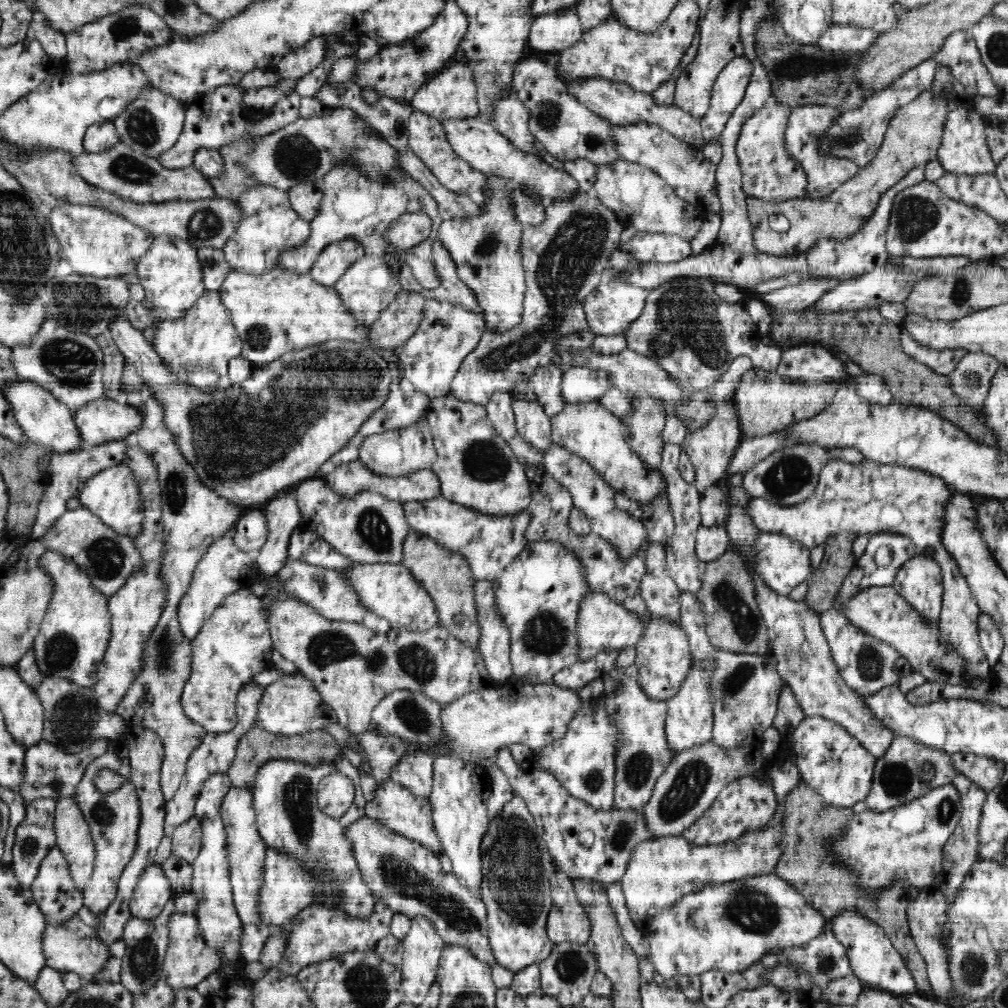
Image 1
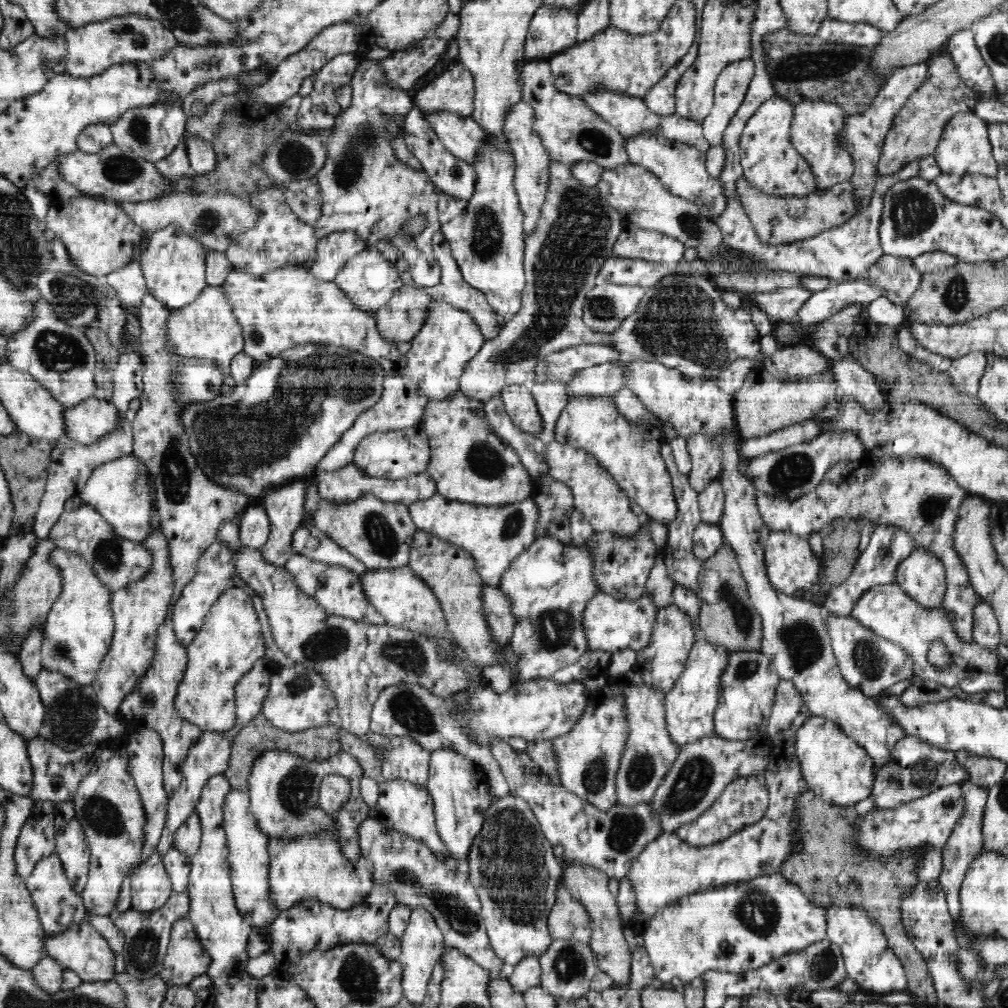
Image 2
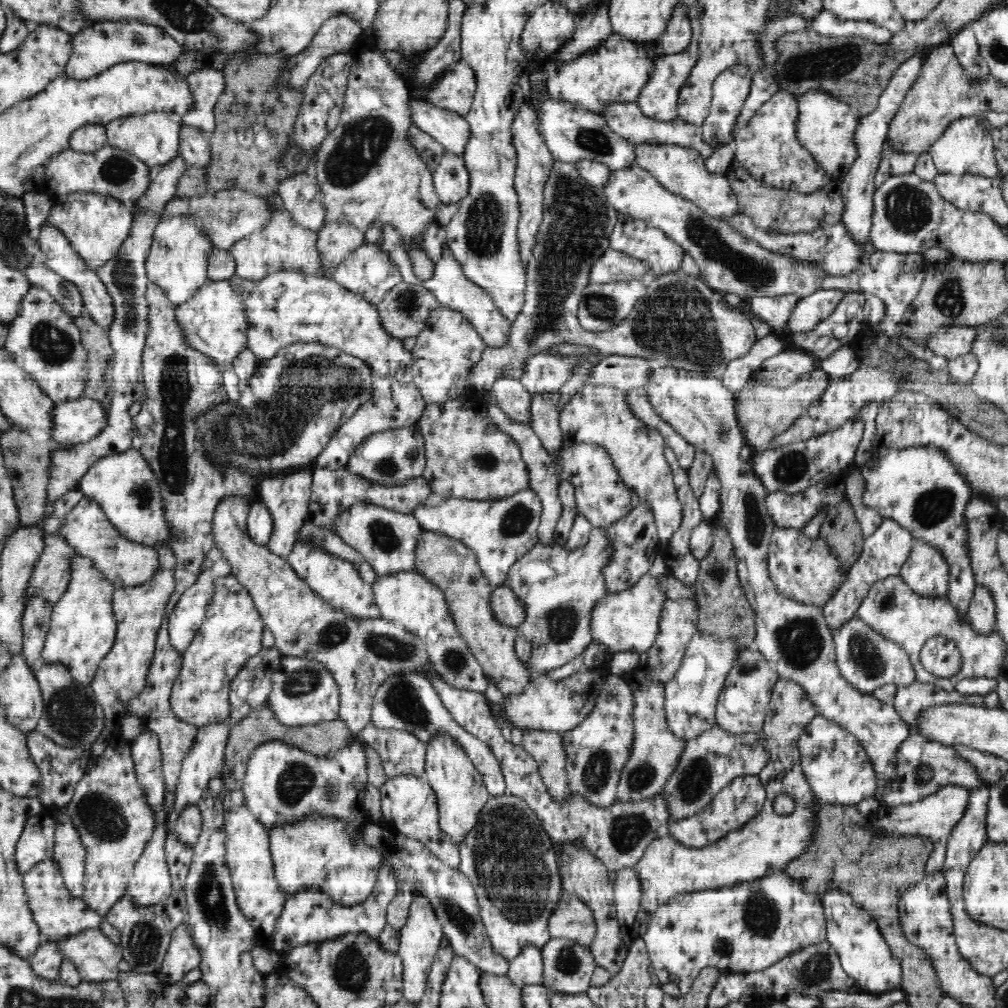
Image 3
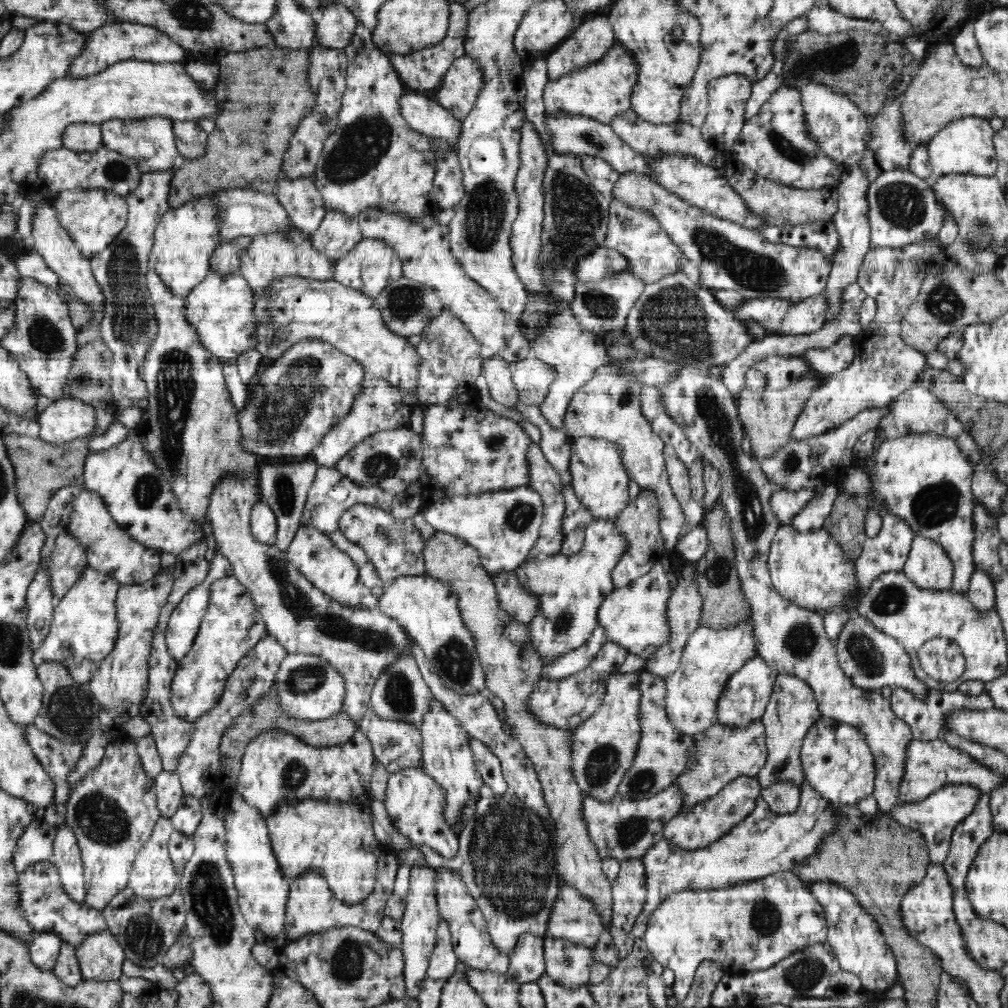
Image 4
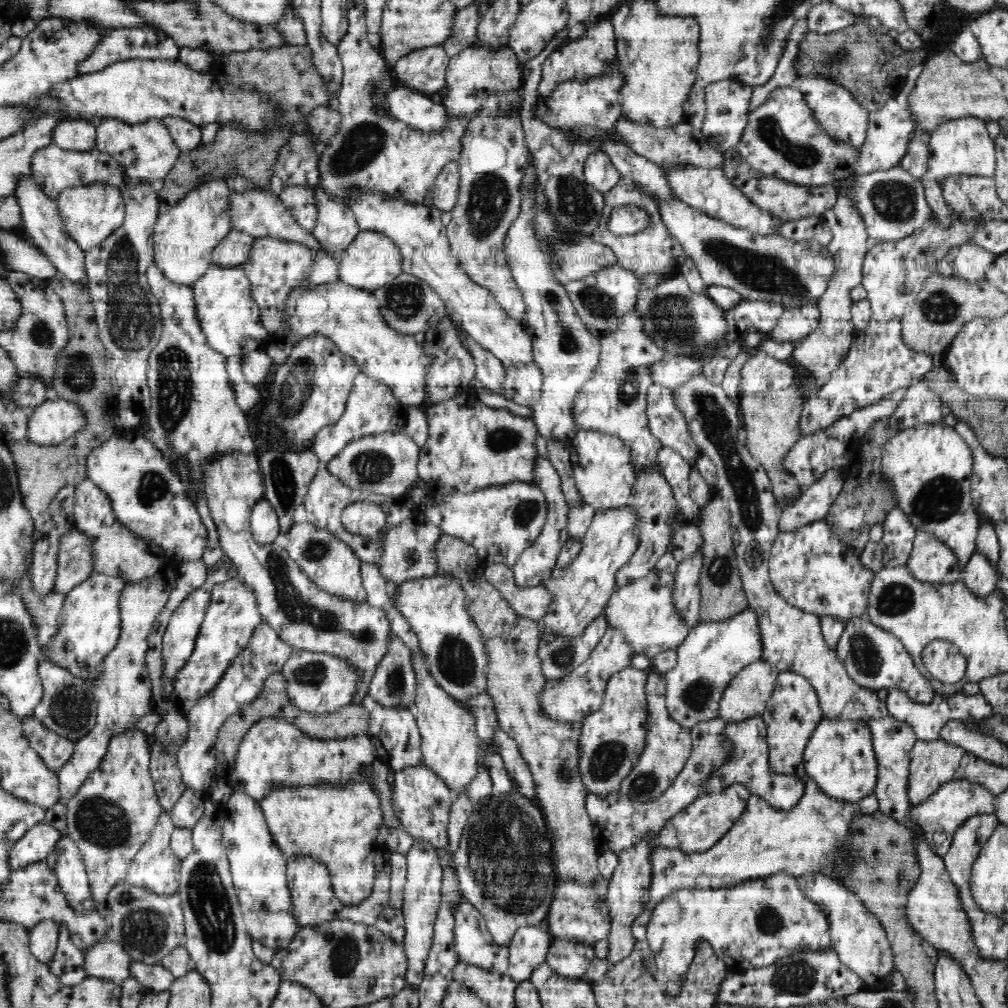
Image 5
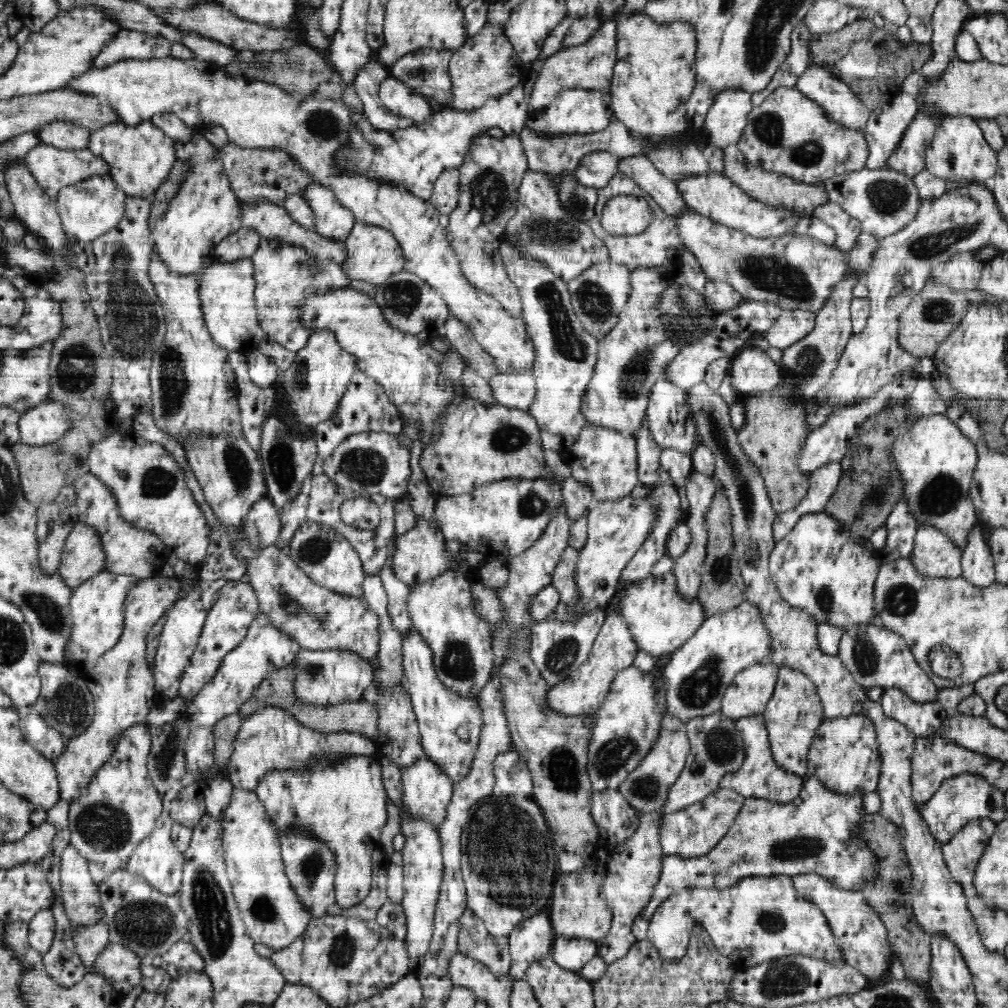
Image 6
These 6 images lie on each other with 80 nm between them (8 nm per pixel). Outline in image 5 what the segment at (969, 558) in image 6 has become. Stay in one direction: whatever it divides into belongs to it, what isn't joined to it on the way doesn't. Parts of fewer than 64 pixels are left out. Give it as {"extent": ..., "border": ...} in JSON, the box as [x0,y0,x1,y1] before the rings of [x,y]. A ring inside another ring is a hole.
{"extent":[962,550,997,599],"border":[[[978,550],[972,552],[962,574],[962,581],[980,599],[997,588],[997,572]]]}

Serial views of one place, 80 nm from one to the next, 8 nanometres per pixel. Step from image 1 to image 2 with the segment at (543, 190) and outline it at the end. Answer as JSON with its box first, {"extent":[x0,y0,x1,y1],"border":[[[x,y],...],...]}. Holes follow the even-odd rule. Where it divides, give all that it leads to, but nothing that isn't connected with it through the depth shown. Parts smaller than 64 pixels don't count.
{"extent":[425,112,489,163],"border":[[[450,112],[426,113],[425,119],[438,135],[440,142],[460,160],[475,163],[477,150],[489,134],[471,117]]]}

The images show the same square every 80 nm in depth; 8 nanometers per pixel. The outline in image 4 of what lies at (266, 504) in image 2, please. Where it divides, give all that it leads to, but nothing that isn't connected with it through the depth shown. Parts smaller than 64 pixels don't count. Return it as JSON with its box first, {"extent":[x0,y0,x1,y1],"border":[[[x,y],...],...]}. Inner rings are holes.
{"extent":[259,456,319,552],"border":[[[310,456],[300,462],[272,460],[272,462],[261,462],[259,471],[260,500],[270,505],[276,515],[276,546],[281,552],[286,552],[290,541],[294,538],[296,530],[300,526],[300,516],[305,510],[306,499],[310,486],[314,483],[317,467],[319,464]]]}

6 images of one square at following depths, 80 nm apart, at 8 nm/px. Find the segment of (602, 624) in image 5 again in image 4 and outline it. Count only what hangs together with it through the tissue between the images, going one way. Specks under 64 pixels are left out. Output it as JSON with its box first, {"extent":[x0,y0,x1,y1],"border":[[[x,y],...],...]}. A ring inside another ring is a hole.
{"extent":[545,625,606,681],"border":[[[596,625],[588,640],[582,646],[579,646],[579,649],[564,653],[557,659],[545,664],[545,677],[559,681],[567,676],[575,675],[592,662],[606,639],[606,629]]]}

